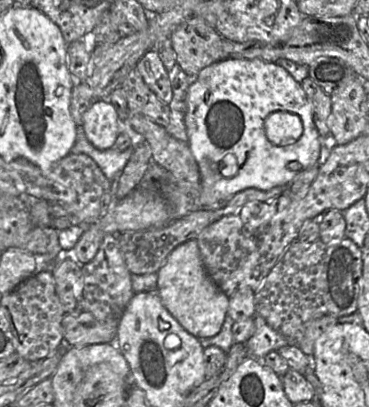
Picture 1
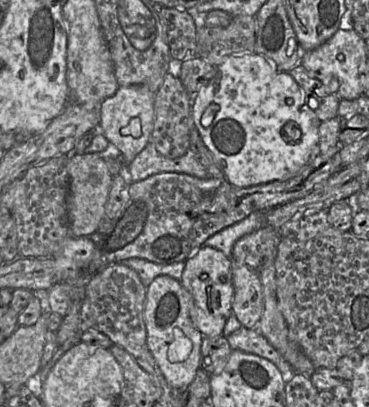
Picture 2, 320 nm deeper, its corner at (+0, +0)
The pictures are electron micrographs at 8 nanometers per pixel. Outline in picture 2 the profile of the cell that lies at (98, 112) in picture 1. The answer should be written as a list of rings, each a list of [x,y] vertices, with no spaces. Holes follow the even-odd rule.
[[[119,86],[114,95],[104,99],[99,105],[98,127],[126,163],[131,162],[151,139],[155,117],[154,99],[155,92],[147,86]]]

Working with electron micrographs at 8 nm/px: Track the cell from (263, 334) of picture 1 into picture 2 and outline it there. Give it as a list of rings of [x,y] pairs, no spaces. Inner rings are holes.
[[[241,326],[237,331],[226,337],[232,350],[239,350],[245,353],[257,355],[271,361],[281,372],[287,374],[288,370],[294,370],[284,357],[268,342],[268,340],[254,328]]]

